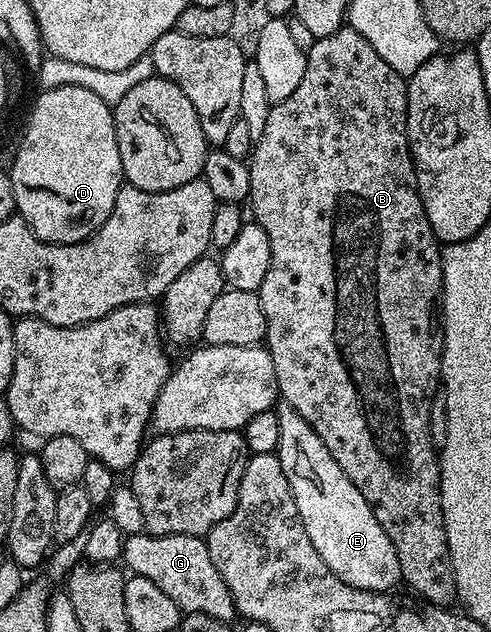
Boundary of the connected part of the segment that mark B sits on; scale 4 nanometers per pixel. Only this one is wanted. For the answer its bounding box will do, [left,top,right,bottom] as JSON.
[248,25,458,608]

